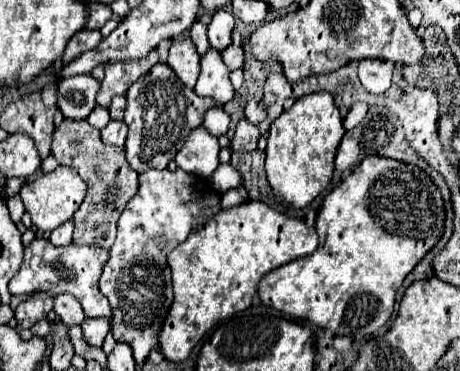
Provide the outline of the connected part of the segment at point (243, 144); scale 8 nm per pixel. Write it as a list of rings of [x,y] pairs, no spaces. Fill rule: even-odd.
[[[242,117],[238,121],[238,127],[236,127],[236,135],[232,139],[232,151],[254,151],[256,149],[256,143],[258,143],[258,127],[252,125],[246,117]]]

